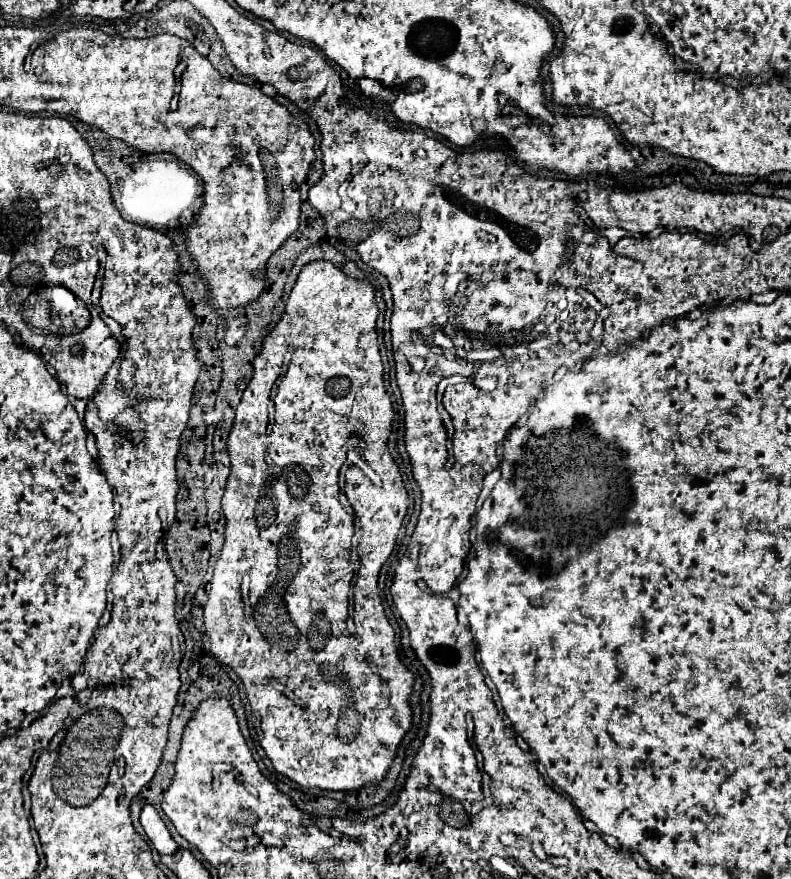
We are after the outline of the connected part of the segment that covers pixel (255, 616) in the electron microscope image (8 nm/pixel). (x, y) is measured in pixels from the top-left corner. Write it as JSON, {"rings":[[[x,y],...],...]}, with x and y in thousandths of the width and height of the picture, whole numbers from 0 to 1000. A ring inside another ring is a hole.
{"rings":[[[399,296],[399,298],[387,300],[369,328],[357,364],[336,382],[331,391],[331,400],[321,410],[321,428],[314,441],[308,444],[308,451],[298,464],[298,478],[288,496],[288,516],[293,523],[293,532],[291,532],[291,544],[288,544],[286,560],[281,567],[281,578],[286,587],[286,605],[283,605],[286,617],[273,639],[268,671],[258,689],[258,712],[265,726],[265,744],[276,753],[291,758],[303,769],[311,783],[311,792],[314,792],[322,818],[321,823],[327,823],[331,830],[331,841],[327,845],[334,851],[336,860],[341,862],[344,871],[349,874],[349,878],[367,885],[382,896],[440,901],[440,899],[455,899],[460,892],[483,890],[491,874],[496,871],[501,862],[508,840],[521,828],[521,803],[516,794],[523,780],[523,767],[503,749],[501,733],[498,733],[498,714],[493,712],[488,703],[488,696],[480,685],[480,673],[478,673],[480,646],[485,644],[485,639],[498,626],[501,610],[515,585],[517,571],[506,535],[491,513],[493,487],[498,480],[498,464],[485,441],[485,418],[480,398],[478,398],[475,373],[473,373],[475,359],[478,359],[478,348],[473,339],[473,325],[468,321],[450,319],[412,296]],[[349,435],[351,435],[351,441],[349,441],[349,453],[346,453],[346,476],[341,478],[339,455],[341,455],[344,439]],[[441,504],[450,507],[453,512],[460,513],[455,514],[456,523],[439,522]],[[326,594],[341,594],[341,598],[329,601]],[[441,694],[446,694],[446,710],[442,713],[445,719],[440,719],[439,716]]]}

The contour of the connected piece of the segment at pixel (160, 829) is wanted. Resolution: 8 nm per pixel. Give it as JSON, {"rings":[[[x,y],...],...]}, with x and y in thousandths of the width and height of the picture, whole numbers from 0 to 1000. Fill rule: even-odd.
{"rings":[[[190,915],[182,917],[182,922],[177,926],[177,937],[180,937],[185,951],[190,953],[190,958],[195,960],[195,965],[200,967],[200,972],[220,972],[225,967],[225,960],[217,956],[202,926]]]}

